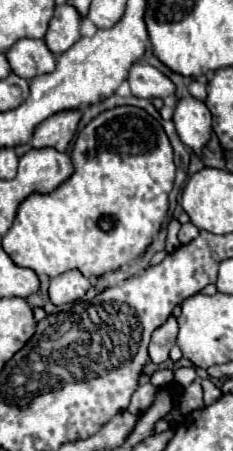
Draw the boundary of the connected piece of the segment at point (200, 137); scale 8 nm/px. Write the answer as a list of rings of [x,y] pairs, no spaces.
[[[184,95],[174,107],[172,121],[184,145],[188,145],[194,153],[200,153],[212,133],[212,115],[206,103],[192,95]]]

